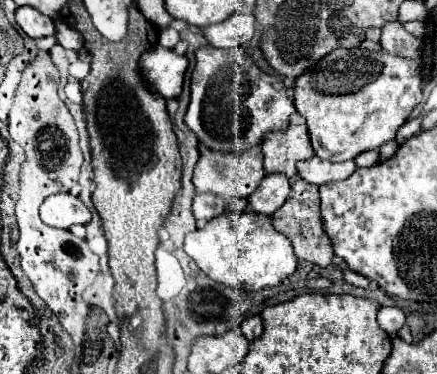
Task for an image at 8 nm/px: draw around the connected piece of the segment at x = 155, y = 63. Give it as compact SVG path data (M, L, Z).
M154 46L146 50L140 58L140 70L144 78L166 100L178 98L178 94L182 92L186 68L188 68L188 58L164 46Z

